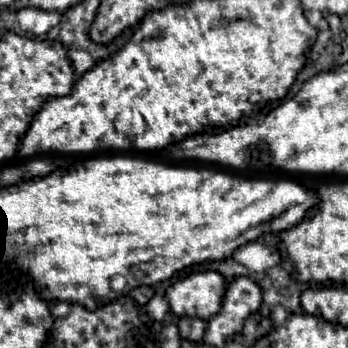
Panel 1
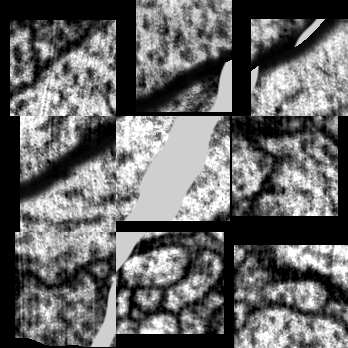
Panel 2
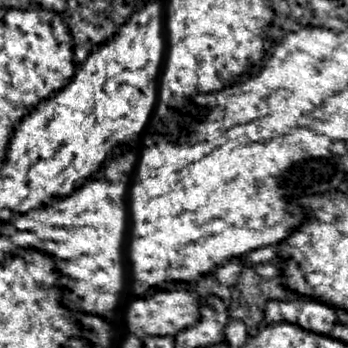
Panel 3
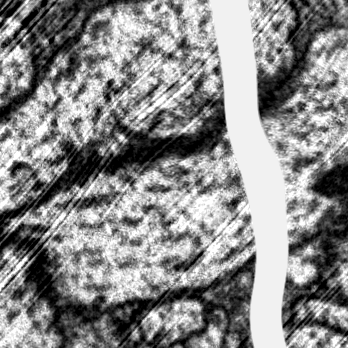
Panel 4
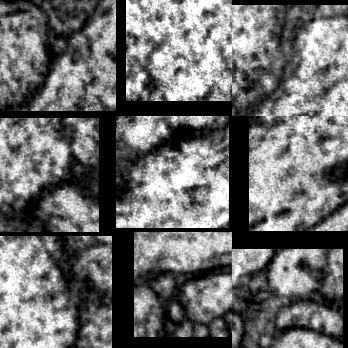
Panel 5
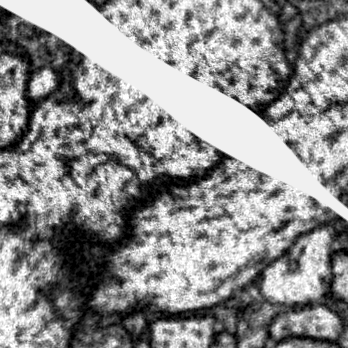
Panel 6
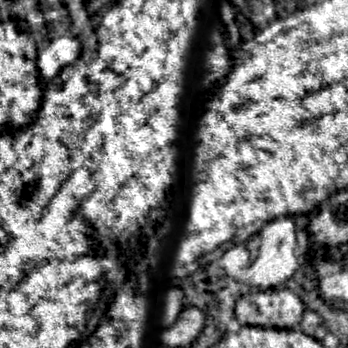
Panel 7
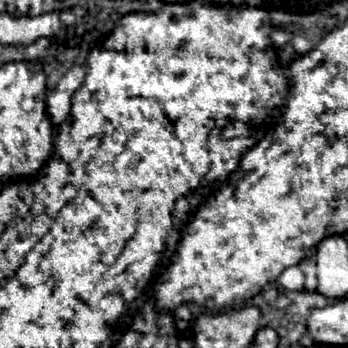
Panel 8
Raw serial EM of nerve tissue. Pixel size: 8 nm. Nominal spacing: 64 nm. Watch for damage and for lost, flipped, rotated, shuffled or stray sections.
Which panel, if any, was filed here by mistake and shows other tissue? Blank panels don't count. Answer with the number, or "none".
none

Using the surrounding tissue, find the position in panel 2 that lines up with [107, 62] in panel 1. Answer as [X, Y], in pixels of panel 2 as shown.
[74, 49]

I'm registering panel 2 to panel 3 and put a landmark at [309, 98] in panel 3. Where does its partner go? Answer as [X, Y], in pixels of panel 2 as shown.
[307, 69]

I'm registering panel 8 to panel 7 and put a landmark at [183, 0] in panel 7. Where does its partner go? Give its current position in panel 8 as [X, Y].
[171, 23]

